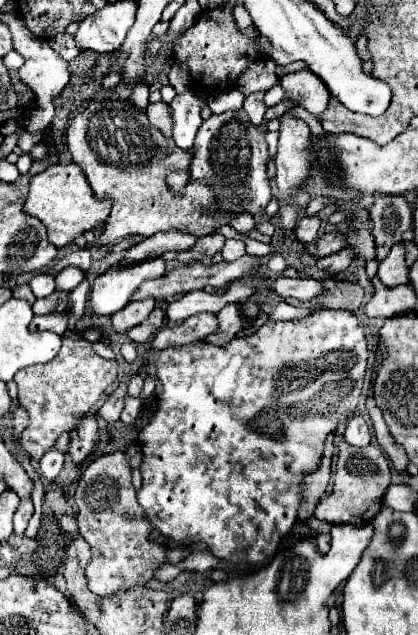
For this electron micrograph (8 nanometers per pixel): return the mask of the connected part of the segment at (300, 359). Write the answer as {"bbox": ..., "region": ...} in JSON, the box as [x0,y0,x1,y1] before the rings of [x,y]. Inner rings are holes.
{"bbox":[138,311,368,565],"region":[[[316,311],[296,321],[268,321],[254,335],[234,337],[230,343],[222,347],[210,345],[206,341],[196,341],[184,347],[168,347],[164,351],[154,351],[148,347],[146,361],[154,361],[158,379],[162,383],[162,395],[158,397],[158,413],[140,433],[140,443],[144,453],[140,473],[144,485],[138,491],[138,503],[146,509],[146,519],[152,523],[152,527],[156,527],[158,531],[162,531],[166,537],[174,541],[186,541],[186,539],[204,541],[208,545],[208,551],[218,559],[228,559],[234,563],[244,561],[252,565],[268,563],[274,557],[280,539],[294,527],[296,513],[302,499],[300,495],[302,475],[312,473],[312,469],[318,467],[326,435],[338,429],[340,423],[346,423],[360,401],[366,361],[368,361],[368,341],[366,341],[364,325],[350,311]]]}

